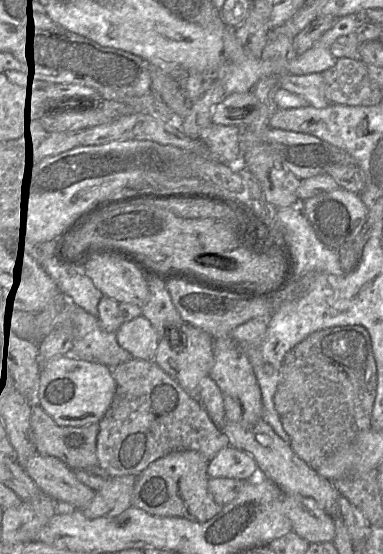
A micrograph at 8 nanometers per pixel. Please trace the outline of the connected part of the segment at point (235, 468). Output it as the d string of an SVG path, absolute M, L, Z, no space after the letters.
M229 444L210 460L207 473L210 478L247 481L259 477L260 469L251 455Z

